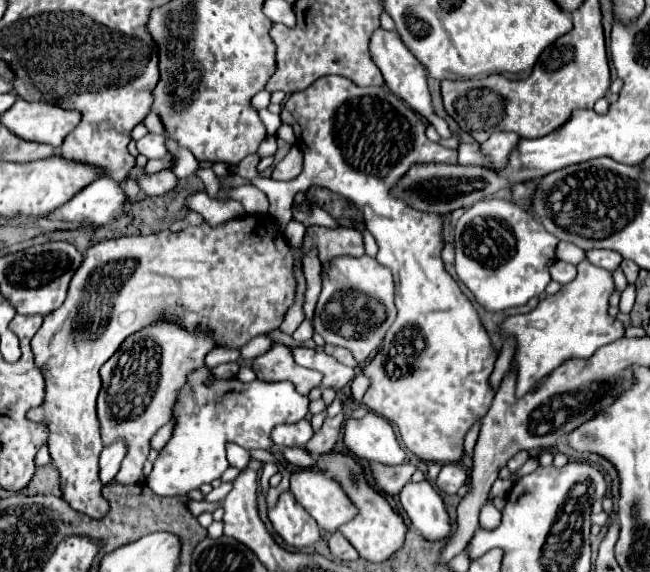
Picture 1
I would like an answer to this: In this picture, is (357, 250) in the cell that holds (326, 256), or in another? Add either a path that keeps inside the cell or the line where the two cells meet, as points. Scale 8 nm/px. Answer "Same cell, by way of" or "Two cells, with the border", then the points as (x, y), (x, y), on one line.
Same cell, by way of (331, 253)

